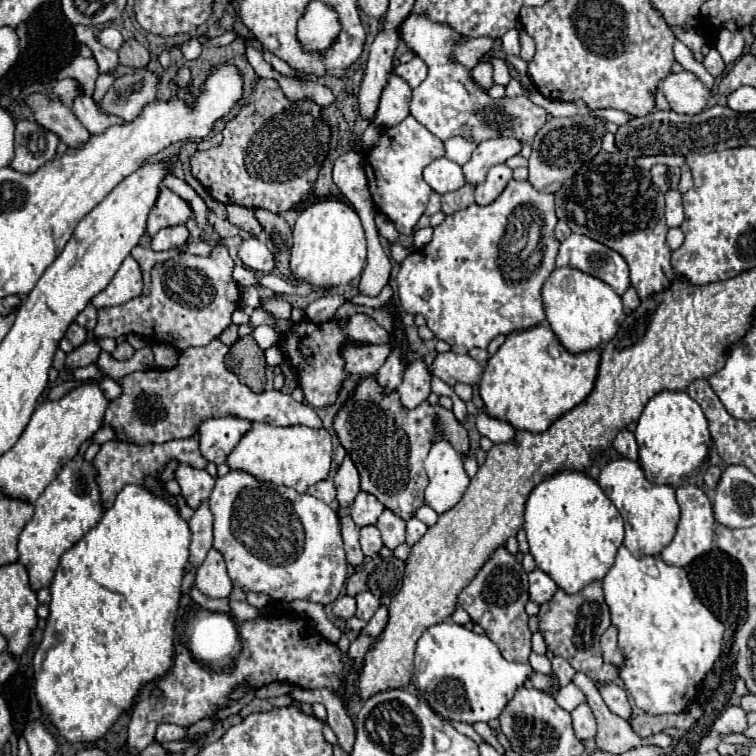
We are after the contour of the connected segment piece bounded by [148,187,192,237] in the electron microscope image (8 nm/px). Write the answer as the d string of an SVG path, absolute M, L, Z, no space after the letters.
M162 187L160 197L158 197L158 201L152 207L150 217L148 217L148 223L150 223L148 235L152 237L164 227L186 225L186 221L190 217L192 217L192 207L188 205L188 201L184 201L180 195L176 195L168 187Z

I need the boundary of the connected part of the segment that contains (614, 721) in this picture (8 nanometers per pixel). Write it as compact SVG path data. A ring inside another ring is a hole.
M576 673L572 683L576 687L582 689L582 693L586 695L588 699L588 705L598 721L598 735L596 735L596 745L598 745L598 751L604 751L604 753L612 753L612 755L620 755L628 749L634 749L634 747L660 747L660 749L666 749L670 747L672 739L664 733L658 733L658 735L652 735L648 739L642 739L640 735L636 735L632 731L632 727L618 715L614 715L604 699L600 697L594 681L590 677L586 677L584 673Z

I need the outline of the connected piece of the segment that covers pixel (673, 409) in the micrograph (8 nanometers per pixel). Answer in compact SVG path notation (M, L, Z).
M664 389L658 395L654 395L644 407L634 435L640 447L638 463L644 475L652 483L672 487L684 485L700 471L700 465L706 459L712 444L706 417L700 405L686 391Z

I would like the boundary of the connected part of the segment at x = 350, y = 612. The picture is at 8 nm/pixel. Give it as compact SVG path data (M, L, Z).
M342 595L334 601L334 615L342 617L342 619L350 619L356 613L356 599L350 595Z

